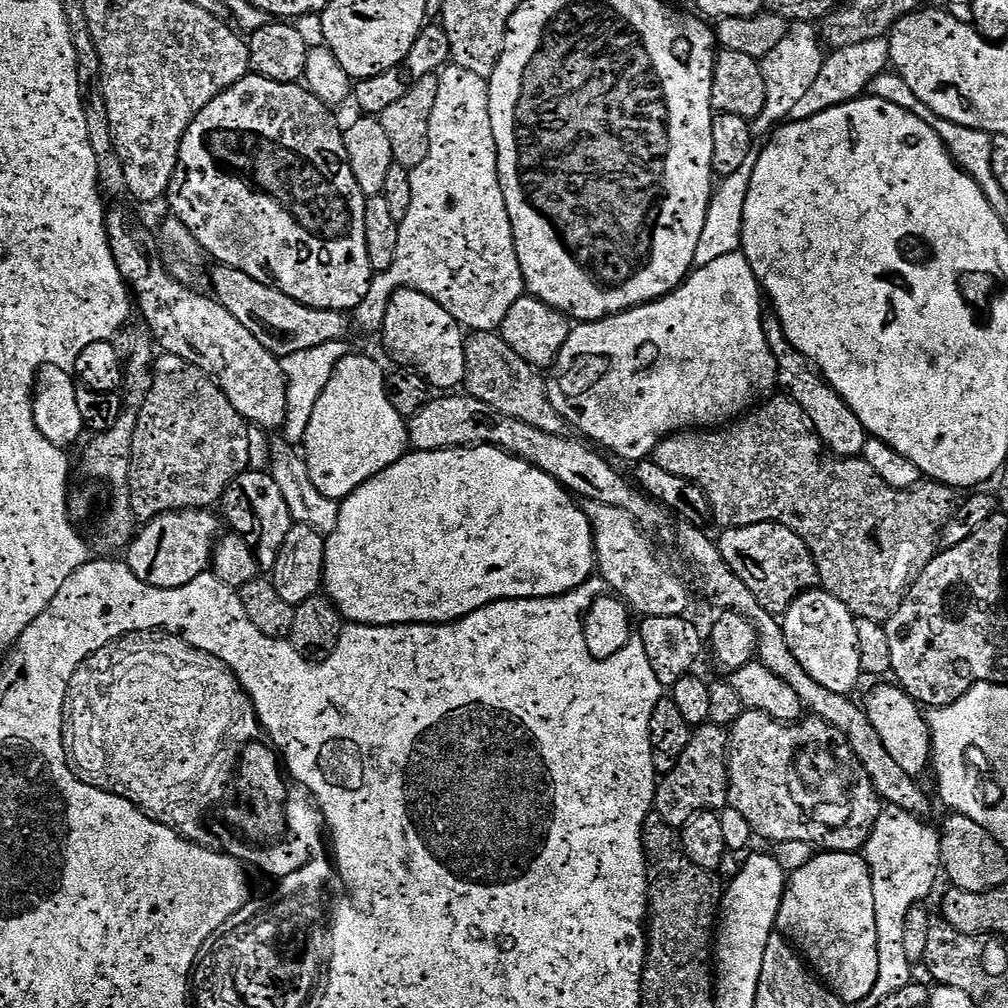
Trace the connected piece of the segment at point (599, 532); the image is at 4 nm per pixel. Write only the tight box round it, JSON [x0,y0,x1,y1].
[579,500,688,617]

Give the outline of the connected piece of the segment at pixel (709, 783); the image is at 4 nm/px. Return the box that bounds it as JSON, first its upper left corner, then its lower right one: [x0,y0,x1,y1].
[655,723,730,829]

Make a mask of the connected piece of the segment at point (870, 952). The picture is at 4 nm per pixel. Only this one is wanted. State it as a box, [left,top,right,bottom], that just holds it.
[776,851,878,1005]

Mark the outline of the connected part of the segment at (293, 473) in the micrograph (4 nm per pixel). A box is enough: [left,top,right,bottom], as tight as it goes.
[249,426,340,534]

